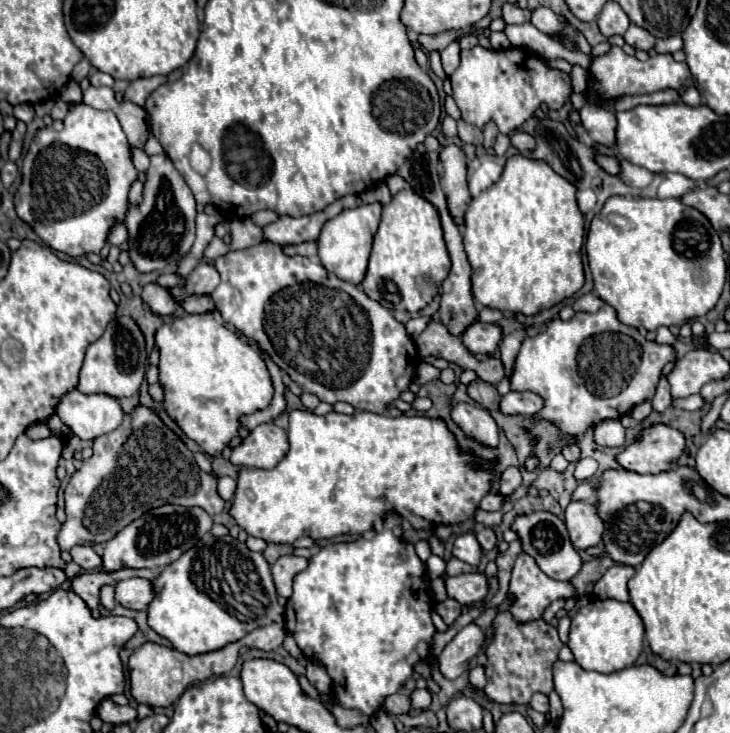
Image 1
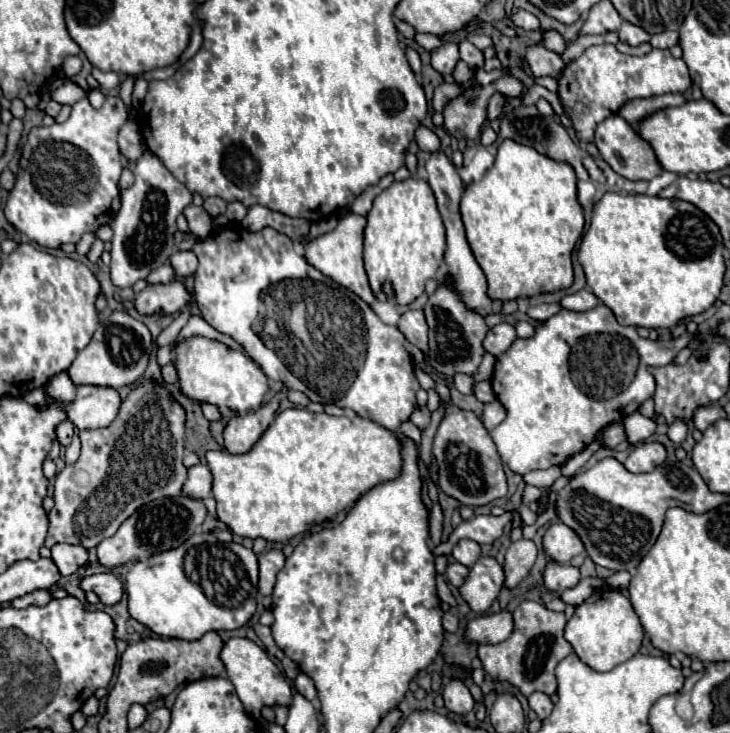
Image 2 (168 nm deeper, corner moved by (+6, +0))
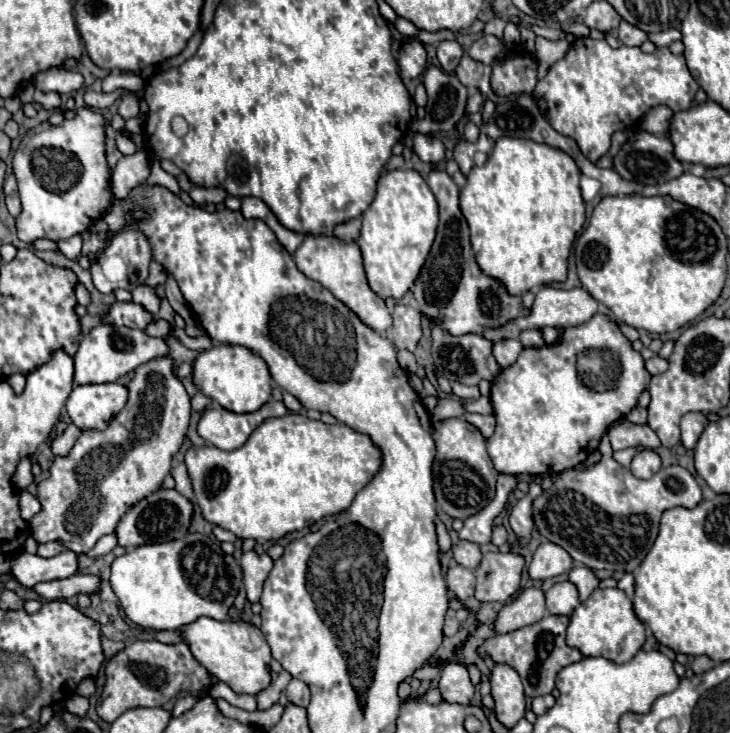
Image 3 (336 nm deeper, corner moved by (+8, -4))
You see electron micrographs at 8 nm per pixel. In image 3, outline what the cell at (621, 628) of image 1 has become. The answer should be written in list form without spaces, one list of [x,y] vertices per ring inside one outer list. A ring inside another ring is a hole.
[[[596,588],[586,602],[570,616],[570,626],[566,634],[566,644],[578,648],[582,656],[602,656],[614,660],[616,664],[624,664],[632,660],[632,656],[642,648],[646,640],[646,626],[636,616],[632,608],[632,600],[620,588]]]

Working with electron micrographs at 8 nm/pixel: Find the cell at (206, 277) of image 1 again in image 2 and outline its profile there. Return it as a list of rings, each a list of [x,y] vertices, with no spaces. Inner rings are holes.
[[[172,280],[170,284],[148,284],[142,292],[136,294],[134,304],[140,314],[176,314],[186,304],[192,304],[194,296],[188,292],[182,280]]]

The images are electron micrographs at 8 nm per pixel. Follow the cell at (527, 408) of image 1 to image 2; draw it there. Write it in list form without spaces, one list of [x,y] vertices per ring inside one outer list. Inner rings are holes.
[[[494,400],[490,404],[484,406],[484,416],[482,416],[482,422],[488,430],[496,428],[502,420],[506,418],[506,408],[502,408],[502,402],[500,400]]]

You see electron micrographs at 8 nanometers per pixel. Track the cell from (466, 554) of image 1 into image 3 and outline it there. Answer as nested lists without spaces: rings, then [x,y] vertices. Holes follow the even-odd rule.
[[[460,540],[460,542],[452,548],[452,552],[454,552],[454,560],[456,560],[458,564],[462,564],[464,568],[470,568],[470,570],[474,570],[474,568],[480,564],[480,560],[482,560],[480,546],[474,544],[474,542]]]

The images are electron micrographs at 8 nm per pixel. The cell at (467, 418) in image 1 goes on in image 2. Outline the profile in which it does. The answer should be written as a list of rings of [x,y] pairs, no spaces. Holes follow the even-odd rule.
[[[450,410],[434,436],[432,454],[438,462],[440,472],[440,488],[468,506],[482,506],[490,504],[496,498],[506,496],[506,478],[502,470],[502,460],[498,450],[494,448],[494,440],[490,432],[484,428],[482,420],[472,410]]]

